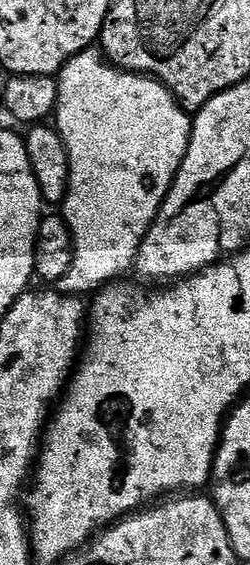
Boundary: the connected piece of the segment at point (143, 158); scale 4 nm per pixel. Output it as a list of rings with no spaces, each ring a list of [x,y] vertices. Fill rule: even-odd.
[[[95,48],[83,50],[77,56],[73,56],[73,60],[69,60],[59,71],[57,81],[59,96],[58,105],[53,113],[53,122],[59,131],[59,135],[63,138],[63,143],[69,156],[69,164],[71,165],[71,179],[67,189],[67,199],[61,204],[61,216],[66,220],[73,236],[75,259],[73,264],[69,264],[69,272],[65,272],[65,276],[61,276],[61,280],[57,280],[53,286],[61,294],[87,296],[87,293],[90,295],[92,292],[122,279],[119,277],[126,270],[130,271],[134,267],[135,257],[139,254],[141,244],[145,240],[149,228],[155,223],[155,217],[159,215],[159,209],[163,207],[165,196],[185,160],[185,152],[191,143],[191,123],[193,118],[171,95],[170,88],[163,85],[162,82],[158,82],[155,78],[149,78],[146,74],[132,74],[129,70],[120,70],[112,66],[110,62],[105,60],[104,55]]]

